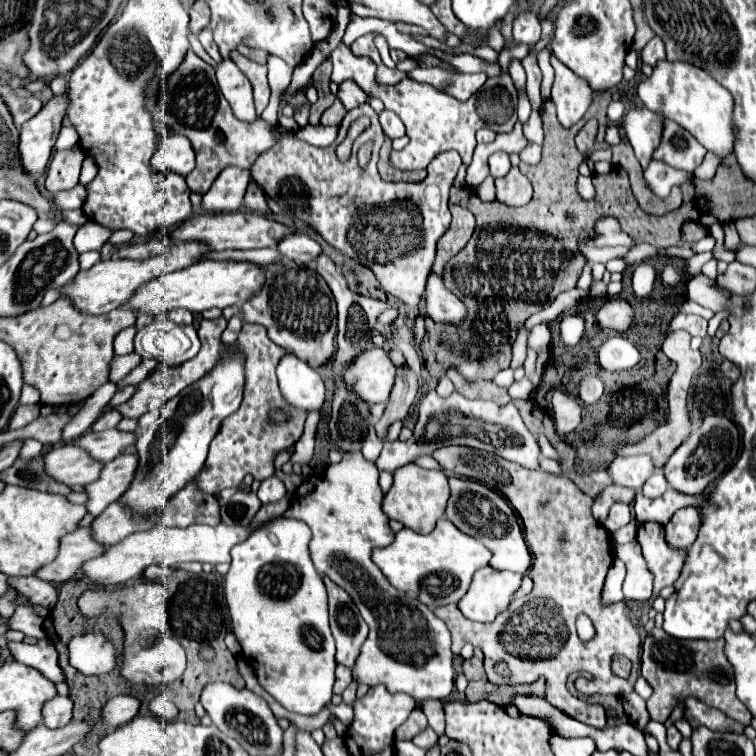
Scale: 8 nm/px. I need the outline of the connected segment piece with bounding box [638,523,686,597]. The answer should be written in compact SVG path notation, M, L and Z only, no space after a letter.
M642 523L638 527L638 543L642 555L654 573L654 597L668 585L674 585L680 577L680 569L686 561L686 549L672 549L666 543L664 527L660 523Z

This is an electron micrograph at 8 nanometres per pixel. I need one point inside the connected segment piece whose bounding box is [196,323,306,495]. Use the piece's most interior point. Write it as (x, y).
(247, 441)

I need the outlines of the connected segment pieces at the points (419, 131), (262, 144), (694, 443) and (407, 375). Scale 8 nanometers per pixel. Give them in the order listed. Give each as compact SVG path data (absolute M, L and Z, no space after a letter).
M340 43L332 51L330 59L334 65L332 81L336 81L336 83L346 81L346 79L356 81L366 91L366 95L382 99L386 109L392 109L404 121L410 143L402 151L390 153L390 163L398 169L424 169L438 153L450 151L450 149L460 153L464 165L470 165L472 153L476 147L474 135L480 127L508 133L508 131L512 131L512 127L516 123L518 97L516 97L516 89L512 85L510 75L490 77L484 83L484 87L478 93L474 93L468 101L456 101L448 93L432 89L430 85L418 83L412 79L402 79L398 85L380 85L376 81L376 63L370 61L368 57L356 57L350 51L350 47L346 47L344 43Z
M188 51L184 63L176 73L164 77L162 75L162 87L158 91L158 79L152 81L152 85L146 91L148 97L148 109L154 113L158 121L158 133L160 137L168 137L172 133L186 135L196 151L196 169L186 175L186 183L190 191L204 193L212 181L220 175L222 169L228 165L236 165L242 169L252 167L256 157L270 149L282 135L276 137L274 125L264 123L262 119L256 119L252 123L238 119L224 95L218 89L214 69L204 63L196 53Z
M712 415L706 417L702 427L694 431L688 437L688 441L680 445L680 449L674 451L674 455L664 465L664 473L674 489L688 495L700 495L712 481L720 479L728 469L732 469L738 457L740 457L740 431L736 423L724 415Z
M398 369L396 375L396 385L390 393L390 401L386 405L386 411L382 415L382 419L376 423L376 433L378 437L384 441L388 427L396 421L396 419L406 419L410 405L416 401L416 393L418 393L418 377L412 369Z

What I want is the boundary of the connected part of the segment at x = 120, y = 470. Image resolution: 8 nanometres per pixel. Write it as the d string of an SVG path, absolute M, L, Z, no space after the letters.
M136 453L120 455L104 465L98 481L86 485L90 497L86 509L92 515L100 515L110 503L118 501L132 485L132 473L136 473Z

